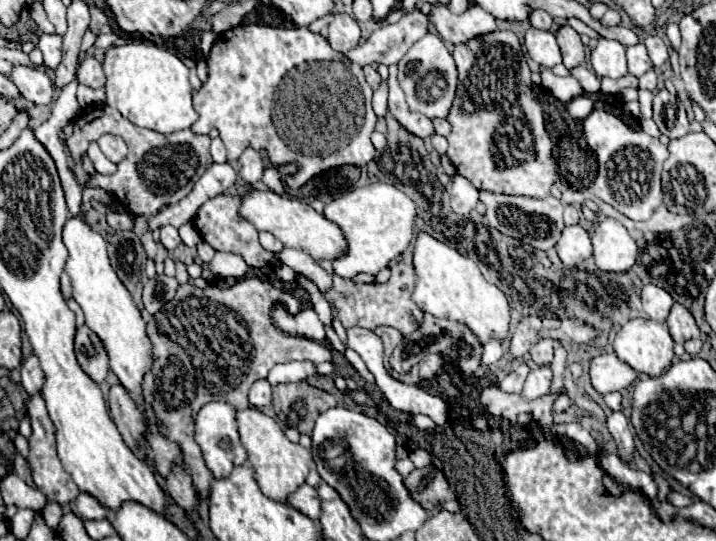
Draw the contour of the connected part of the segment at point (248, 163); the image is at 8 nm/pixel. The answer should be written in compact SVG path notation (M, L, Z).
M247 148L247 150L241 154L241 158L239 158L239 166L241 166L241 170L239 170L241 178L247 180L249 184L257 184L257 182L261 180L263 170L265 170L259 152L253 150L253 148Z

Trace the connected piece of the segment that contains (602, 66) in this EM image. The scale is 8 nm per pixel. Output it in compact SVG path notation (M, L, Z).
M599 38L595 50L591 52L591 64L599 78L621 78L627 74L627 60L625 60L625 46L617 40Z

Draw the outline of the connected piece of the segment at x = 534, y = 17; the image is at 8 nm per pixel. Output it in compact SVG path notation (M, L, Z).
M533 10L529 16L529 24L533 28L541 28L541 30L549 30L553 26L553 18L545 12L545 10Z

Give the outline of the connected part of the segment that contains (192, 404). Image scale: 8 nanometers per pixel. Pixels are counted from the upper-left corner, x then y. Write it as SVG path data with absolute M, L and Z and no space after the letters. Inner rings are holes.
M259 278L241 280L225 290L219 286L199 290L187 284L179 286L171 310L169 304L165 304L163 310L147 320L147 334L153 342L153 372L145 374L145 402L153 406L155 416L159 414L163 418L165 434L181 444L185 466L201 498L209 494L213 480L201 448L195 442L195 416L201 406L219 400L233 404L237 410L245 410L249 408L247 392L251 384L259 378L267 378L275 364L293 360L311 360L319 364L331 360L327 344L279 330L271 318L271 308L275 304L285 306L285 310L301 310L299 300ZM237 320L247 326L249 336L237 328Z

